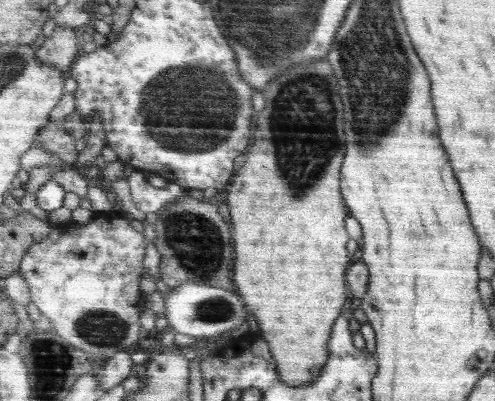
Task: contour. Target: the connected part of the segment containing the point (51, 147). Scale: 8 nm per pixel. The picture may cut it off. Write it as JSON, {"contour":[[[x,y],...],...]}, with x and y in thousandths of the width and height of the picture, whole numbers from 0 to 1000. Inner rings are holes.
{"contour":[[[103,304],[81,329],[73,344],[71,362],[87,364],[121,399],[131,399],[149,411],[166,382],[156,364],[156,347],[135,324],[133,309],[111,309]]]}

